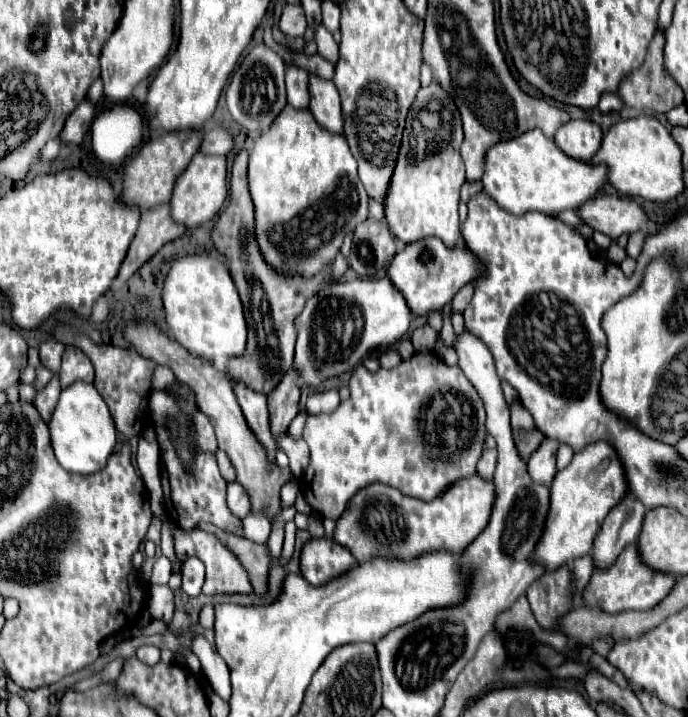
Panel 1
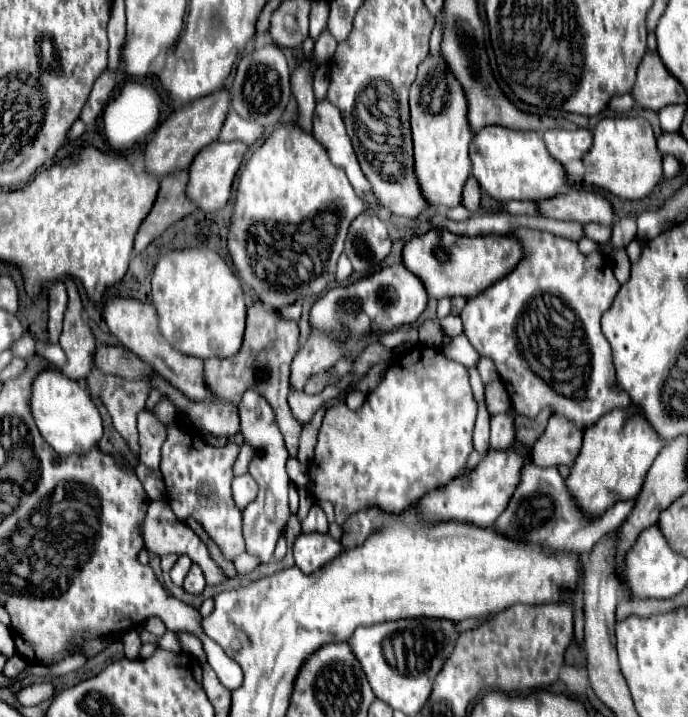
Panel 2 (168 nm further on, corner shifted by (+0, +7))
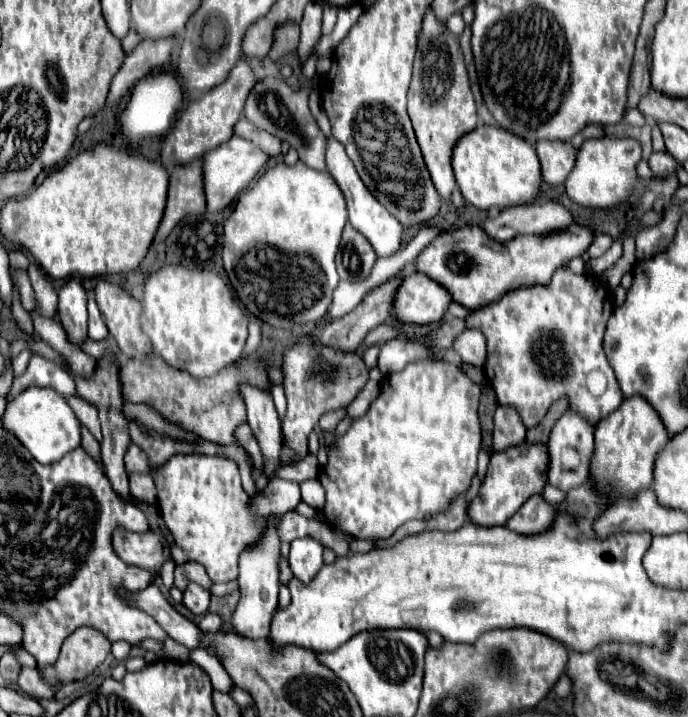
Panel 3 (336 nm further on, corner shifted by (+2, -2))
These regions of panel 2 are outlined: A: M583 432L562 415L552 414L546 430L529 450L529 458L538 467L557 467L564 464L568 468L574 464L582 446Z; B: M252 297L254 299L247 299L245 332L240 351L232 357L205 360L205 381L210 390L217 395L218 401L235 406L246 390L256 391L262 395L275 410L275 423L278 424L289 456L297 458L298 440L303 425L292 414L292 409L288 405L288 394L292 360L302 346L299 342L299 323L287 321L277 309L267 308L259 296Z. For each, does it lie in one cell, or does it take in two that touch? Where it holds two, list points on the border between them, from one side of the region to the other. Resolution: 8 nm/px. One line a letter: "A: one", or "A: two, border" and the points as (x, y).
A: one
B: one

